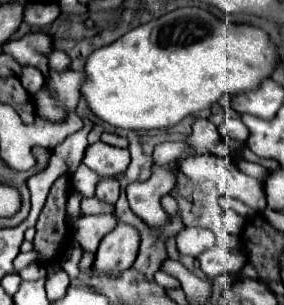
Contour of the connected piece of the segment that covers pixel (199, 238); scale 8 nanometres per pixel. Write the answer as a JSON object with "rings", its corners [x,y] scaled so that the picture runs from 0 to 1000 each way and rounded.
{"rings":[[[673,741],[623,767],[623,813],[637,833],[701,839],[708,826],[736,820],[750,800],[757,800],[757,767],[708,741]]]}

